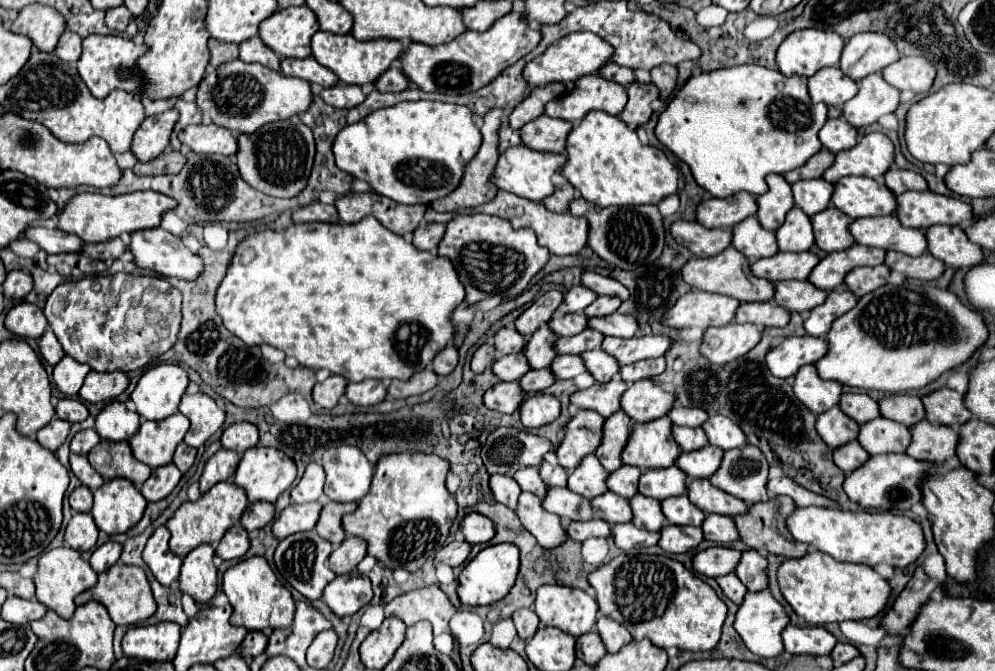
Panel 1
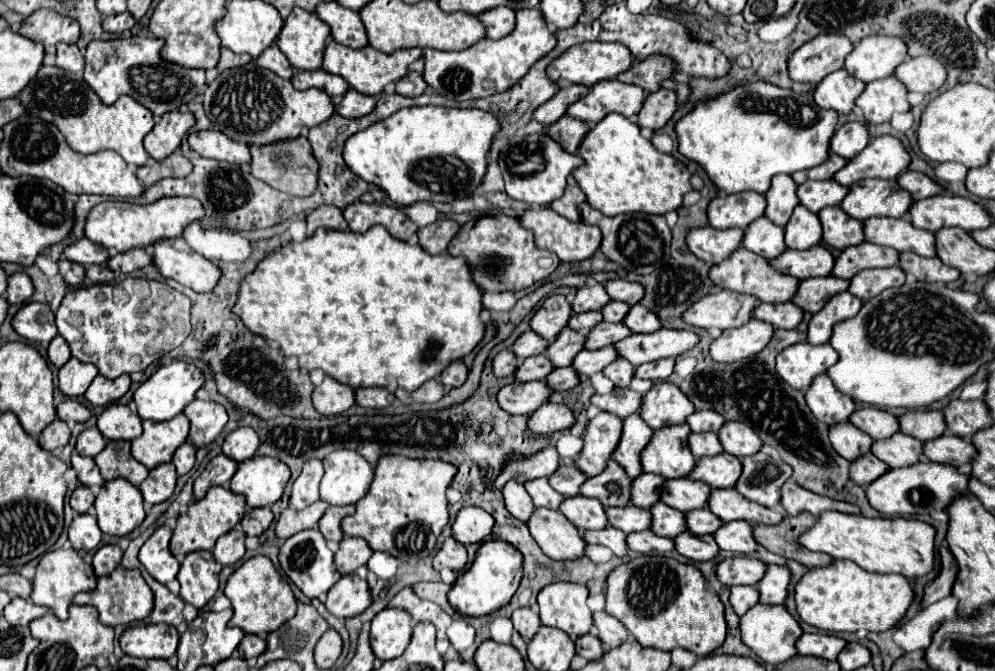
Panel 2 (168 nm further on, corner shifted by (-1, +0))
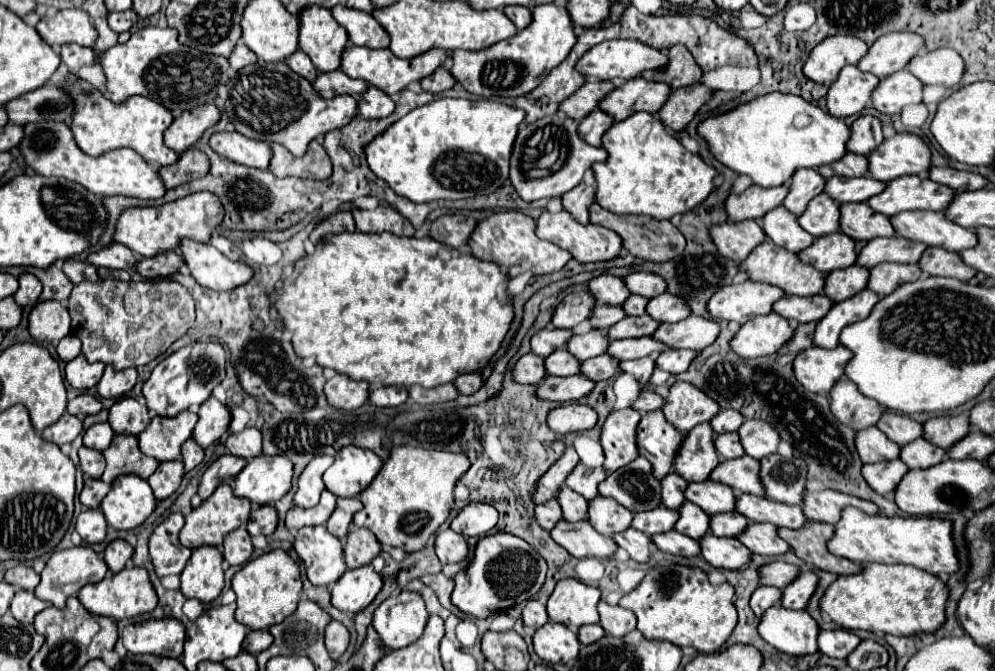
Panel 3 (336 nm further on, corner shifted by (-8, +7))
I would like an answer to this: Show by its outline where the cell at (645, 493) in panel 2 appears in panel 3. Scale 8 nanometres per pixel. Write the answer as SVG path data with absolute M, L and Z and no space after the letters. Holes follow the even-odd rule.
M671 472L667 478L661 480L663 482L663 490L661 490L661 496L663 496L663 506L671 508L671 510L679 510L681 504L685 502L685 488L687 488L687 480L679 478L679 474Z

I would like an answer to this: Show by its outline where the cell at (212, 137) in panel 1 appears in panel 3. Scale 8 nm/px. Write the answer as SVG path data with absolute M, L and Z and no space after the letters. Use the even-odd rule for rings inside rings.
M239 132L213 134L209 140L211 148L231 162L251 166L257 170L267 170L271 162L271 146L267 142L251 140Z

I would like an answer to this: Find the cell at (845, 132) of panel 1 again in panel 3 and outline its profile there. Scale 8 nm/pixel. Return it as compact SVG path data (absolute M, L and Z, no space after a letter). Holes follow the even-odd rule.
M859 116L851 126L851 138L847 150L853 154L869 156L883 142L881 122L875 116Z

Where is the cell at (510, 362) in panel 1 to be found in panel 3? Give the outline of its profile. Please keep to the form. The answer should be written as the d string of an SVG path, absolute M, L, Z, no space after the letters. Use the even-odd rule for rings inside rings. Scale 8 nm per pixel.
M563 348L551 354L551 358L545 358L545 366L547 366L547 372L553 376L573 376L573 374L579 374L581 362Z

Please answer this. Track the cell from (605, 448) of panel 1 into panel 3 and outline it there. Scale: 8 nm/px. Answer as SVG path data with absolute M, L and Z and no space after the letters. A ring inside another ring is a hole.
M661 410L645 414L639 422L639 454L645 456L655 470L655 478L671 472L673 460L687 434L671 426Z

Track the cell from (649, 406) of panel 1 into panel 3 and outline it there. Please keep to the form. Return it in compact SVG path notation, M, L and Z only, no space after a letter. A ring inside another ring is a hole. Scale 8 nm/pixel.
M675 382L663 406L667 422L683 432L689 432L701 422L709 422L719 410L721 408L713 398L689 382Z

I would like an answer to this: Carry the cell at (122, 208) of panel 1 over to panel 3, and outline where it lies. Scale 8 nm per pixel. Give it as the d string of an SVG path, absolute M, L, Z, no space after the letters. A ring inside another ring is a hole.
M211 192L189 194L187 198L175 200L171 204L163 204L163 206L129 208L129 210L123 210L123 214L117 222L115 242L125 244L129 250L137 252L143 258L153 258L161 252L177 250L183 238L209 244L211 234L223 222L223 216L225 216L223 206L221 206L219 198L215 198L215 194L211 194Z

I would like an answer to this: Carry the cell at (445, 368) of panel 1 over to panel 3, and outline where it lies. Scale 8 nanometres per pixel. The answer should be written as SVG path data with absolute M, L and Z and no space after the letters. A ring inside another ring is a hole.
M471 372L471 374L465 374L465 376L461 374L453 384L457 386L457 390L461 394L475 394L483 386L483 378L481 378L481 374Z

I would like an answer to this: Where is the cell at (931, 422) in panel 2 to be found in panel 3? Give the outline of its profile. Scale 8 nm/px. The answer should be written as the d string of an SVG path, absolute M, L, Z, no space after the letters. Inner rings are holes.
M959 414L959 416L941 416L941 418L931 418L923 424L925 428L925 440L933 442L935 446L949 450L953 444L963 440L963 436L969 434L969 414Z

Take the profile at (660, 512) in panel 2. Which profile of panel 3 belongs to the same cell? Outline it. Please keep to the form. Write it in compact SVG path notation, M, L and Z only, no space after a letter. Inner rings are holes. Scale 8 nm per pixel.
M685 502L679 508L679 522L675 524L675 530L693 540L701 540L709 530L709 520L711 516L705 514L699 506L695 506L693 502Z

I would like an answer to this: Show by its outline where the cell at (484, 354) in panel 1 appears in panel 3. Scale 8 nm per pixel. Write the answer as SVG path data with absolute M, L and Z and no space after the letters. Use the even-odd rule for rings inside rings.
M525 354L515 370L513 370L513 378L517 382L523 382L523 384L541 384L543 378L547 376L547 370L545 370L545 360L535 356L535 354Z

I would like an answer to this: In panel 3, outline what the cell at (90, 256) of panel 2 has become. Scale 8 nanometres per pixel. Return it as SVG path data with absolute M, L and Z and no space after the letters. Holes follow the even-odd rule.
M113 242L111 246L91 254L87 260L93 266L105 266L111 270L135 270L141 256L135 254L133 250L127 250L127 246Z

